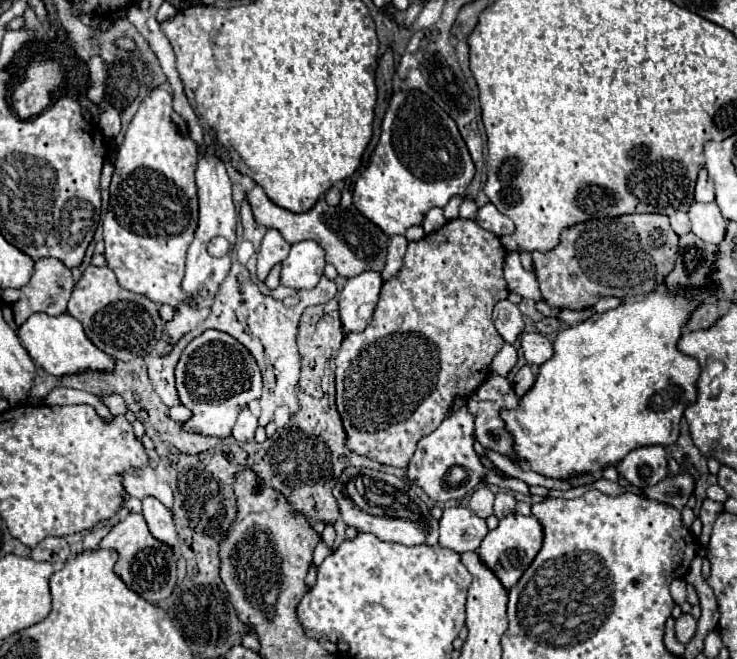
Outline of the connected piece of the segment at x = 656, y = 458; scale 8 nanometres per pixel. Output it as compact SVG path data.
M643 446L631 450L617 466L619 474L633 486L653 486L667 476L667 458L663 446Z

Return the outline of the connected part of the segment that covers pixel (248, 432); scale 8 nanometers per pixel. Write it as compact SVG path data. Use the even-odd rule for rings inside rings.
M243 408L237 418L237 424L233 428L233 438L237 442L249 442L249 440L253 440L255 430L257 430L257 418L251 414L249 408Z

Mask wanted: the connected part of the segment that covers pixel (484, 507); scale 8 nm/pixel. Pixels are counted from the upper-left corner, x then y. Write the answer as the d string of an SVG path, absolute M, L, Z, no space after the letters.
M479 486L473 496L469 498L469 508L481 516L481 518L487 518L493 514L493 492L487 488L487 486Z

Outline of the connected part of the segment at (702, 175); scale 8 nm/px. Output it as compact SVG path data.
M707 170L699 172L697 178L697 186L695 186L695 200L697 202L713 202L715 200L715 190L713 190L713 182L707 176Z

